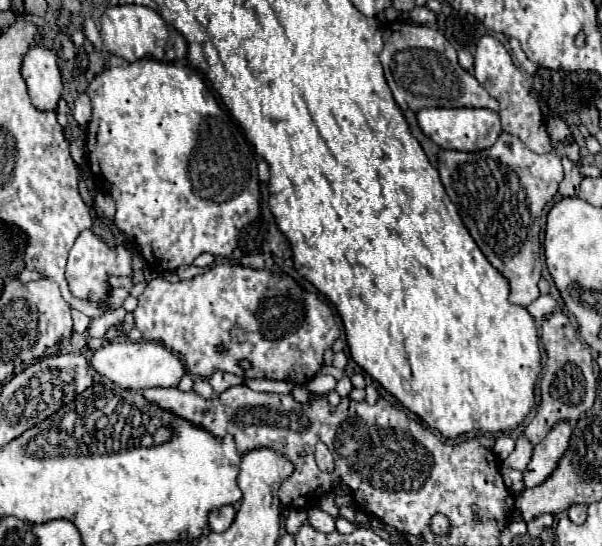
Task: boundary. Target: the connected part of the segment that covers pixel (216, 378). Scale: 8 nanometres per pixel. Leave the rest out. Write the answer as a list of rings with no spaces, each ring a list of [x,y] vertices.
[[[215,372],[211,378],[209,378],[209,384],[213,386],[215,392],[225,392],[225,388],[231,388],[231,386],[239,386],[239,384],[245,384],[245,378],[241,376],[235,376],[235,374],[225,374],[225,372]]]

